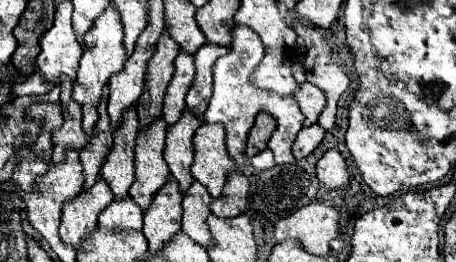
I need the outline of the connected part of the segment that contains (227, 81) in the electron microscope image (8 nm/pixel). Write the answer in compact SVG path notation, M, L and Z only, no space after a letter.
M235 24L231 30L231 36L233 36L233 42L229 46L229 54L221 56L213 66L213 96L211 96L209 108L205 112L205 122L209 122L209 124L221 122L225 126L227 152L231 158L235 158L237 154L241 154L245 150L247 130L253 126L253 120L257 118L257 114L267 112L267 114L275 116L275 120L277 120L277 128L269 140L269 148L275 154L275 162L277 164L295 162L291 146L295 142L297 132L303 128L303 122L305 122L301 108L297 108L297 100L293 100L293 96L277 96L275 92L265 92L253 84L251 74L255 72L257 64L261 64L261 60L265 56L265 46L261 44L261 38L249 26Z

